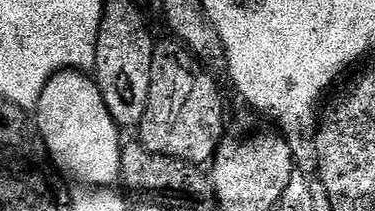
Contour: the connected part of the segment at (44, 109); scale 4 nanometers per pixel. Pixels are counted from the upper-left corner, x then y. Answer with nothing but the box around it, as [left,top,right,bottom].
[36,76,123,182]

